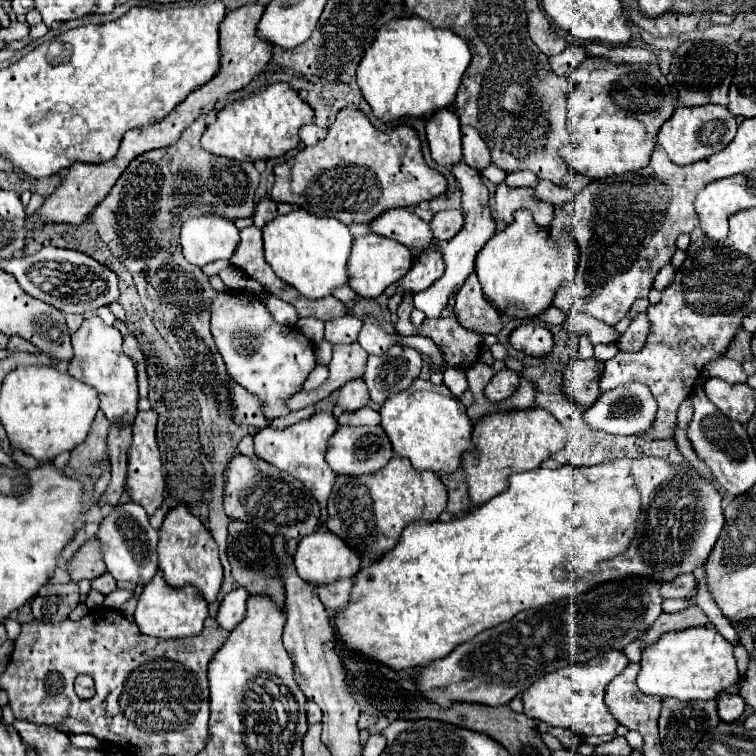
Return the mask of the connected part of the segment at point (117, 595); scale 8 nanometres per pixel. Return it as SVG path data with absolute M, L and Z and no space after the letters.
M115 590L113 594L109 594L105 598L105 606L113 608L113 610L119 610L131 598L133 598L133 590Z

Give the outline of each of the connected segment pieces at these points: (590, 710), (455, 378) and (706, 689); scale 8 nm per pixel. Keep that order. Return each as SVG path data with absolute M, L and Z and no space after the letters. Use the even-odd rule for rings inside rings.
M607 652L603 656L597 656L589 660L587 664L573 664L567 668L561 668L557 672L551 672L537 680L529 690L523 692L523 706L525 716L533 720L541 720L549 726L563 726L579 736L601 736L601 734L615 734L617 720L609 714L603 696L607 684L623 672L623 668L629 664L623 652Z
M447 368L443 372L443 384L453 392L453 396L459 398L467 390L465 370L461 370L461 368Z
M687 628L667 632L657 642L647 644L641 654L637 688L649 696L669 696L677 700L715 700L719 692L739 682L733 646L715 628Z

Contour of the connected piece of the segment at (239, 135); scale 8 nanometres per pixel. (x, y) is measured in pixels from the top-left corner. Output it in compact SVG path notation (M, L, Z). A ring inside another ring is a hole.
M275 82L259 94L231 102L223 110L219 110L217 120L207 126L203 134L201 146L215 156L233 158L239 162L277 158L299 144L299 128L303 124L309 124L313 116L313 108L303 102L287 82Z

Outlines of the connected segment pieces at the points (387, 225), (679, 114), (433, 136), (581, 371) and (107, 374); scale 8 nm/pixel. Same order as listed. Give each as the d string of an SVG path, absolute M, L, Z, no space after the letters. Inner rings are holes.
M407 208L387 210L383 216L377 216L373 224L369 224L371 232L401 242L407 248L425 250L433 242L433 234L427 222L423 222L415 212Z
M717 104L693 106L693 108L679 106L675 114L661 126L657 134L657 142L675 164L687 166L715 152L721 152L733 140L735 134L737 134L737 118L725 106L717 106Z
M441 108L441 112L433 112L433 116L427 120L427 140L431 156L437 164L449 168L463 158L459 120L451 108Z
M589 358L589 360L575 360L565 370L565 392L581 410L589 408L599 398L599 380L603 372L603 362Z
M89 318L71 336L73 360L69 362L69 374L77 380L93 386L101 398L101 410L111 424L133 424L137 416L137 372L133 362L121 350L121 332L107 326L99 318Z

